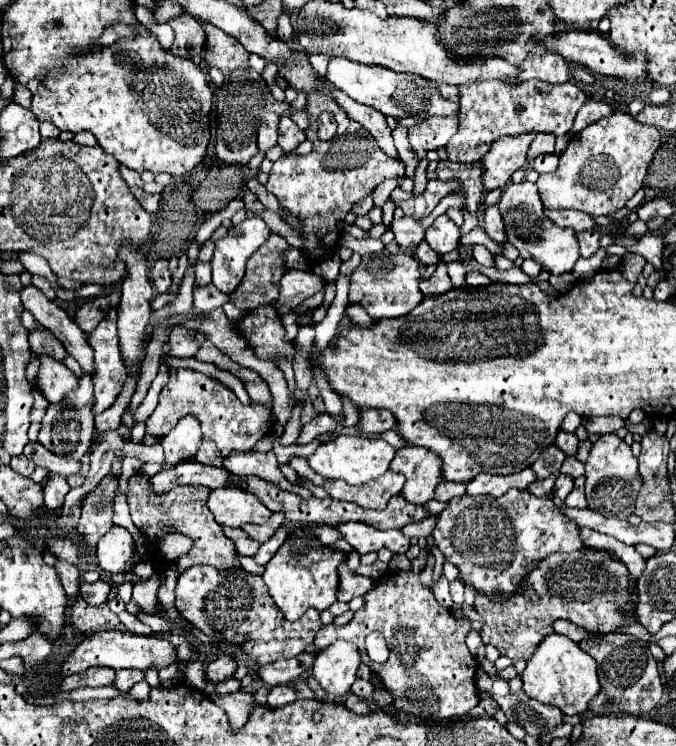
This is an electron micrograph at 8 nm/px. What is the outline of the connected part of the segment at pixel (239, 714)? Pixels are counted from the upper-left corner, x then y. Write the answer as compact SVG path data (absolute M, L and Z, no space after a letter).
M238 690L238 692L232 692L232 694L212 694L210 700L214 700L220 708L226 710L228 718L230 718L230 726L234 730L242 728L246 724L246 720L250 718L250 712L258 706L264 706L264 704L258 704L250 692L244 692L244 690Z

